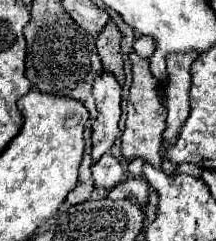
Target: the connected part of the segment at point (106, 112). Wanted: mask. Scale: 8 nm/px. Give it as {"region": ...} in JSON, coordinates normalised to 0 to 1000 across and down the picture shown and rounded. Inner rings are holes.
{"region":[[[481,303],[435,336],[435,411],[454,444],[454,494],[426,510],[426,668],[463,660],[546,560],[556,502],[556,353],[509,303]]]}

